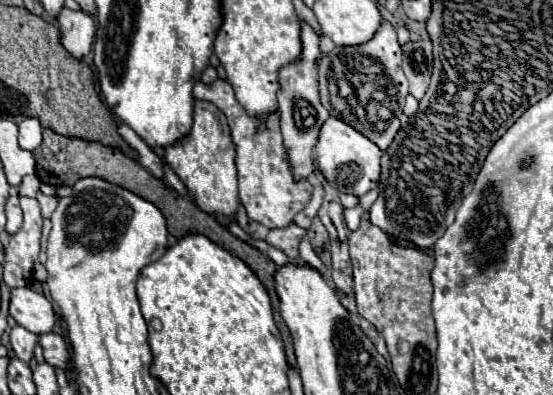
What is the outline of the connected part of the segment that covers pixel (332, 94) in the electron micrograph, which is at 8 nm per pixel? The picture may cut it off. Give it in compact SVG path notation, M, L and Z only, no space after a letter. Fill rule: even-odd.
M383 22L377 34L365 42L363 46L347 46L347 48L333 48L327 56L323 56L319 64L319 100L329 110L329 114L337 120L343 120L365 138L375 142L381 150L387 150L399 130L399 116L403 112L405 96L407 96L407 78L401 70L401 46L397 42L395 28L389 22Z

